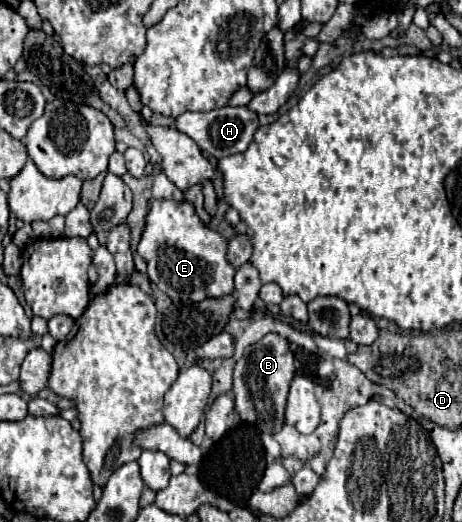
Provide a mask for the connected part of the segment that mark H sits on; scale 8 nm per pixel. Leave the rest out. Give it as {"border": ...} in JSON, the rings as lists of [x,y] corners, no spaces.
{"border":[[[224,106],[210,112],[184,112],[172,118],[172,128],[188,134],[200,146],[200,150],[212,154],[214,158],[222,158],[234,152],[244,152],[248,148],[258,128],[258,116],[256,112],[250,112],[246,106],[238,106],[238,108]]]}

